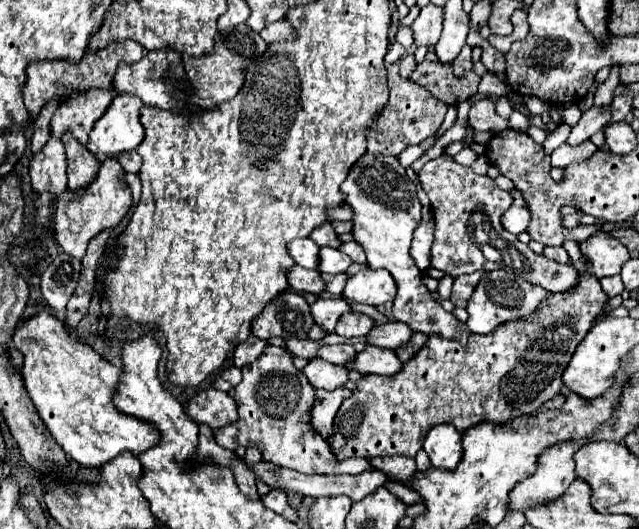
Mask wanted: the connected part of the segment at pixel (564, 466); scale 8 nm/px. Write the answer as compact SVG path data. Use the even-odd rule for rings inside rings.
M559 442L559 446L551 446L547 448L541 456L539 456L539 466L537 472L519 482L511 494L509 494L509 508L521 510L525 512L527 506L537 506L537 504L545 504L551 502L553 498L559 498L559 494L563 494L563 490L569 488L569 484L575 480L575 462L573 462L573 454L583 446L585 442Z

